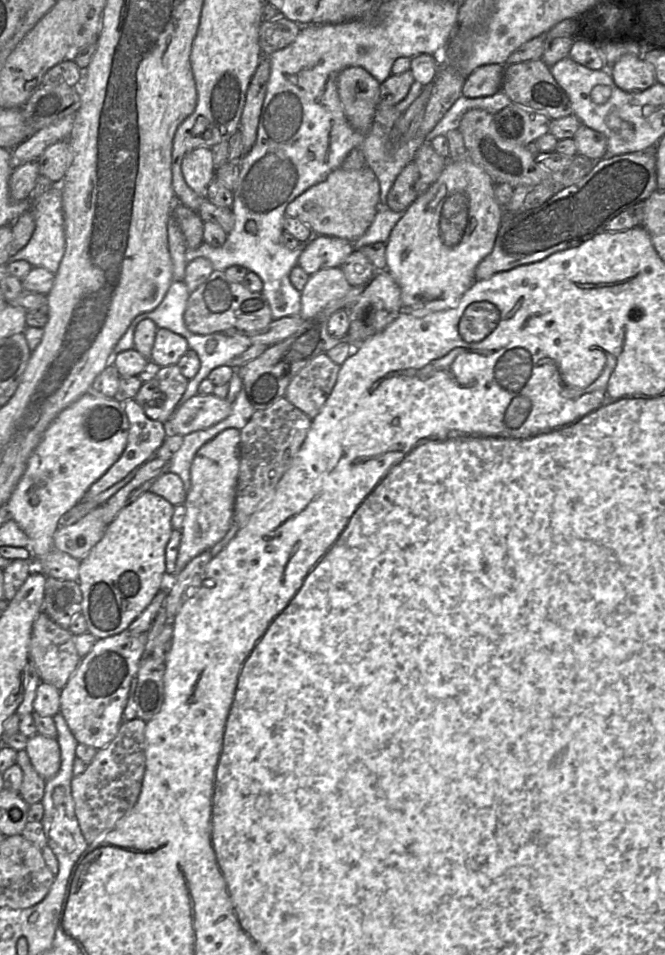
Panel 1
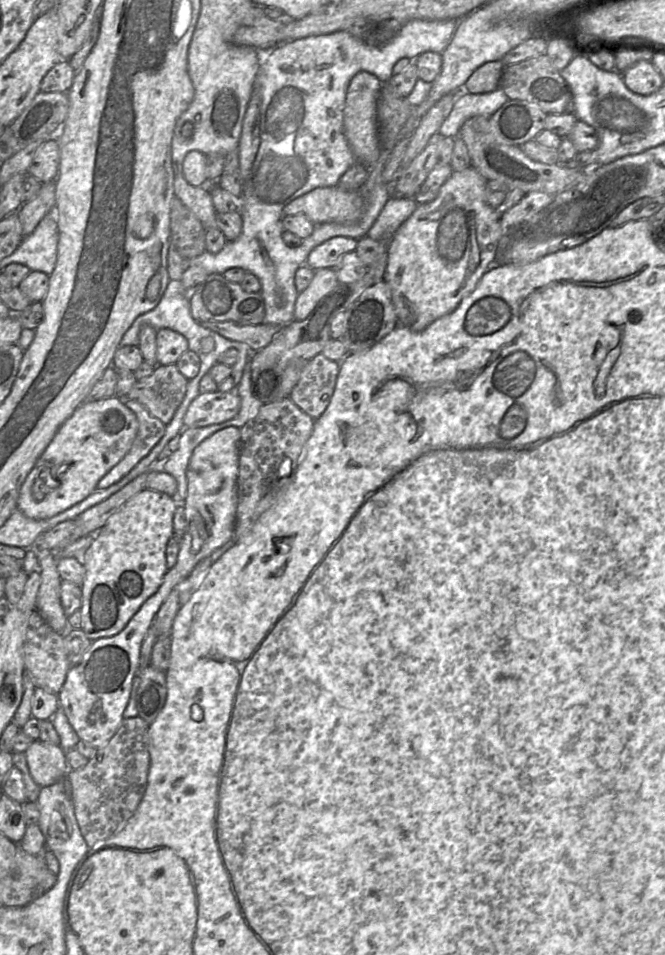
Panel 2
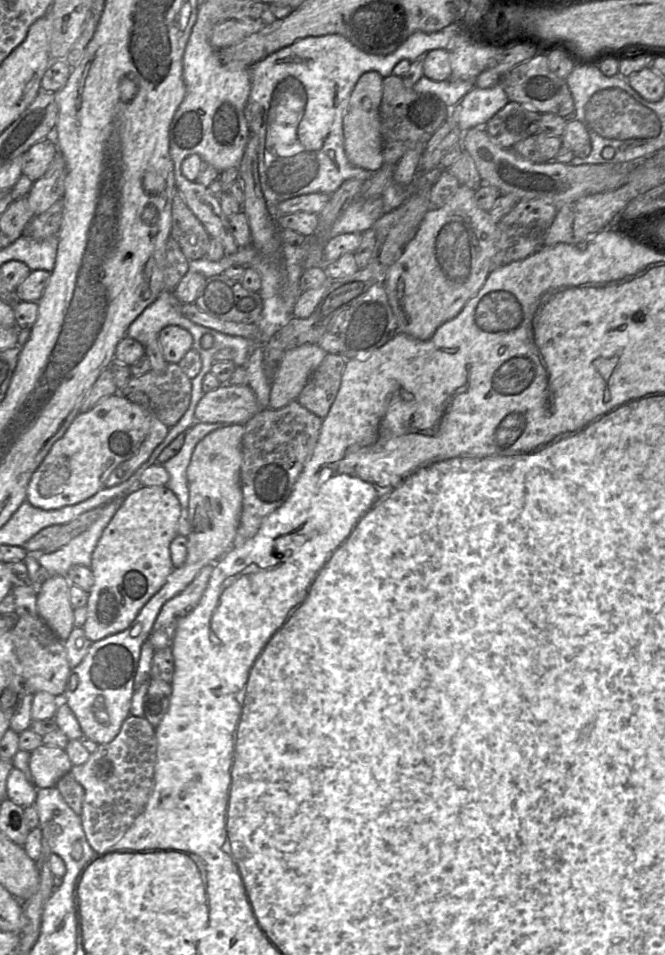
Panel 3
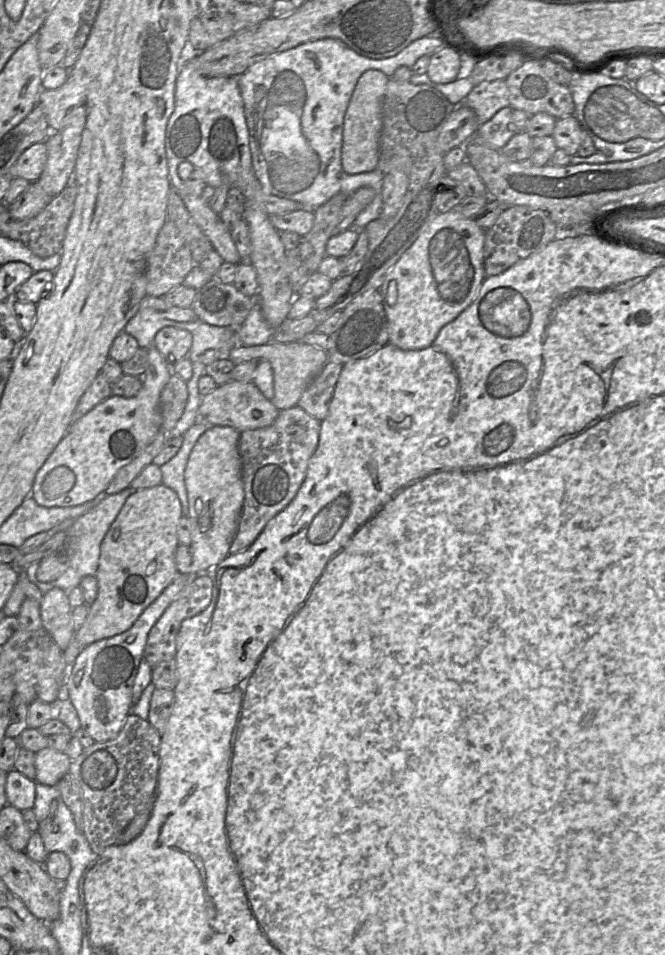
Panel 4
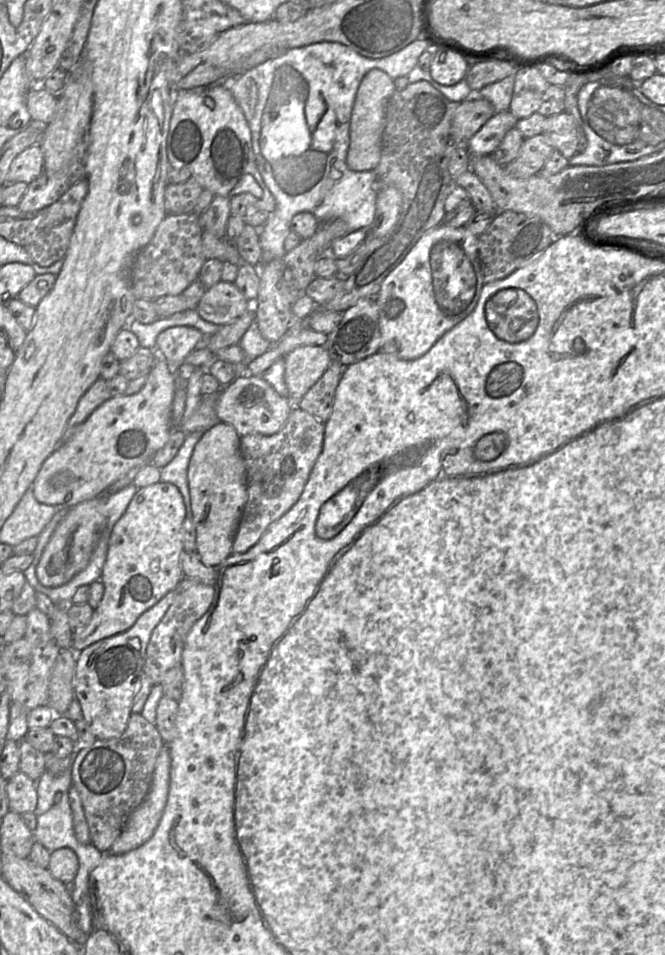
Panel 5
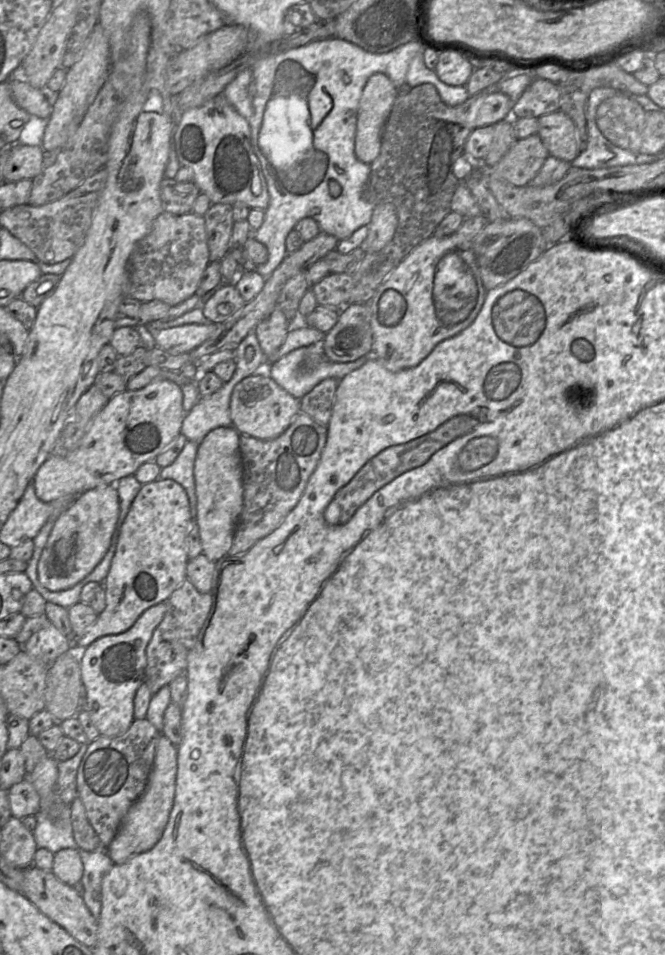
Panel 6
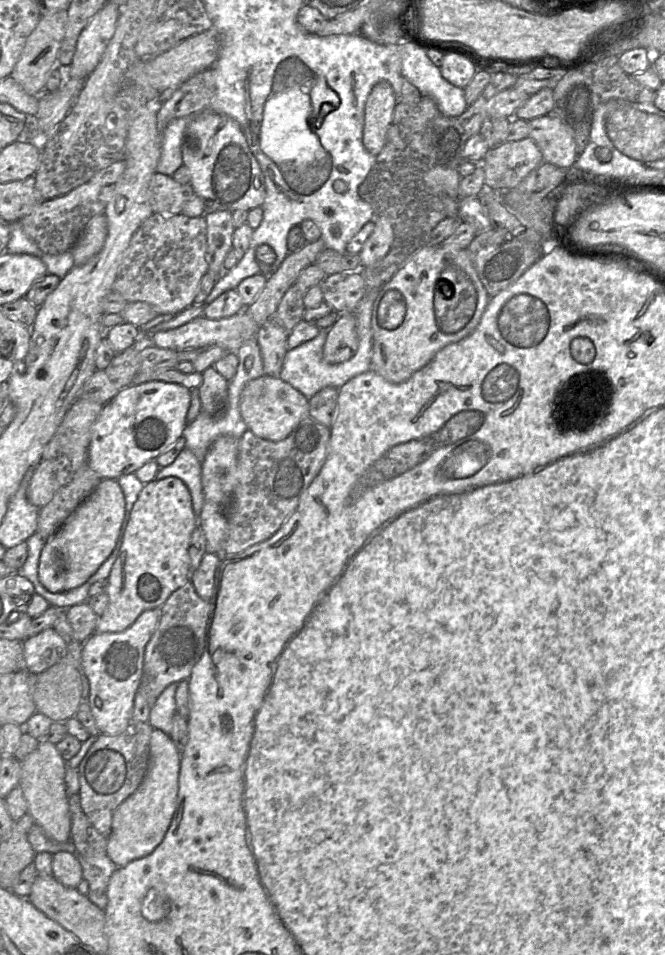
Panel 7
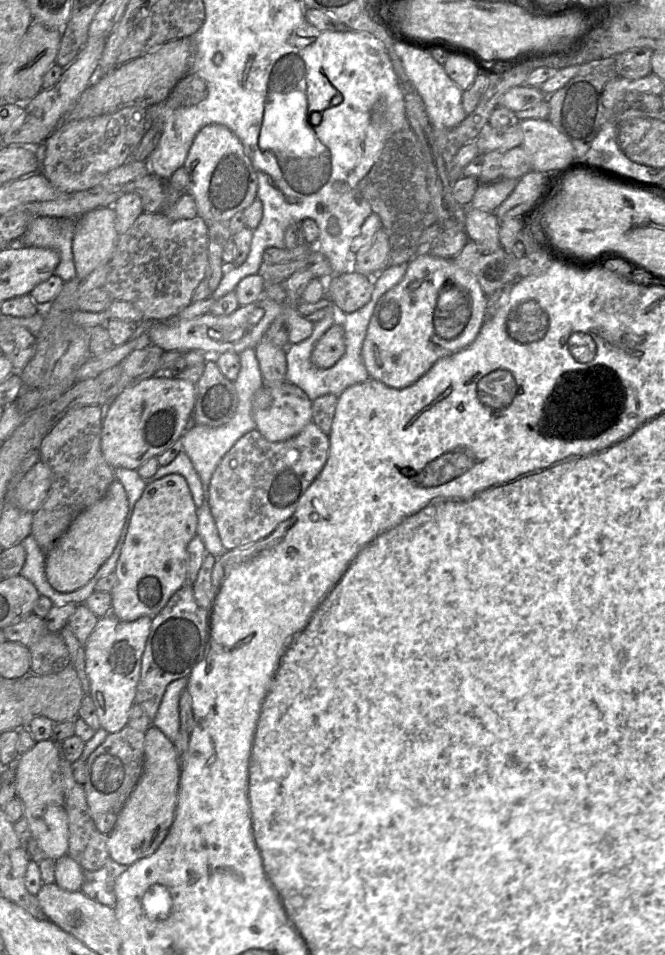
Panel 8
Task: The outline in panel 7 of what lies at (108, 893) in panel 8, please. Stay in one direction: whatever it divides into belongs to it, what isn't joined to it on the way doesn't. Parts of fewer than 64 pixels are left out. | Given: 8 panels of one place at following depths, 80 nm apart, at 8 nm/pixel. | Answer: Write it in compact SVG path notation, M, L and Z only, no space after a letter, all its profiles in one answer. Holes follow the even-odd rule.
M78 855L78 860L82 866L83 879L89 884L88 899L99 909L105 910L108 902L108 884L119 867L107 855L101 857Z

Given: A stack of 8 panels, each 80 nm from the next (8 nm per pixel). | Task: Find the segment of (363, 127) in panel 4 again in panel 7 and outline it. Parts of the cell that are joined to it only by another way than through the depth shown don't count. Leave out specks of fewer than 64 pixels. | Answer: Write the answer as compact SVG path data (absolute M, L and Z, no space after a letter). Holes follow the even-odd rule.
M389 82L374 85L365 104L363 128L363 145L372 155L377 156L383 149L396 104L397 97Z

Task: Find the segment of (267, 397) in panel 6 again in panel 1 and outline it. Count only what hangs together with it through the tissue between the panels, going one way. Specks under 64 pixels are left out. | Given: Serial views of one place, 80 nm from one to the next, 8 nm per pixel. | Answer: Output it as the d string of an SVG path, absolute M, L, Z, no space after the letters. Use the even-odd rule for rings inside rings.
M213 393L190 397L180 404L170 418L163 423L166 436L184 436L191 432L206 429L226 418L232 409L232 403Z

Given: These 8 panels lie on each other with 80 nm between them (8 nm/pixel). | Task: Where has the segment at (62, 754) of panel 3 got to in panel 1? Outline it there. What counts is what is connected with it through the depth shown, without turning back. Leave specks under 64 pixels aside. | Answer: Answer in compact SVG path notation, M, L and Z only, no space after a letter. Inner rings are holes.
M39 733L28 739L25 751L35 771L45 780L54 777L61 766L61 753L54 738Z

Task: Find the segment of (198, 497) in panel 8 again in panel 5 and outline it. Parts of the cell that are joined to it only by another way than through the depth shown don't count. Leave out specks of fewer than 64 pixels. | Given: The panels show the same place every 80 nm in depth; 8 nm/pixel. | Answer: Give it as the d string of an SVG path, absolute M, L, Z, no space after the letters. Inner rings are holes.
M204 432L186 433L184 442L180 446L176 456L164 467L160 468L160 481L174 484L183 496L186 507L187 519L193 518L191 499L188 485L188 465L196 443Z

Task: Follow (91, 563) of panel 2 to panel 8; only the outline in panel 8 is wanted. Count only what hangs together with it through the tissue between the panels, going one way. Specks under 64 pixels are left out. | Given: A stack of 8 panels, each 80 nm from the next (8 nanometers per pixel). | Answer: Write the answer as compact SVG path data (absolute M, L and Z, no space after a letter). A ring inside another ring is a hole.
M171 473L147 481L137 500L115 568L111 613L126 622L156 616L172 595L187 583L188 544L197 535L197 507L187 481Z

